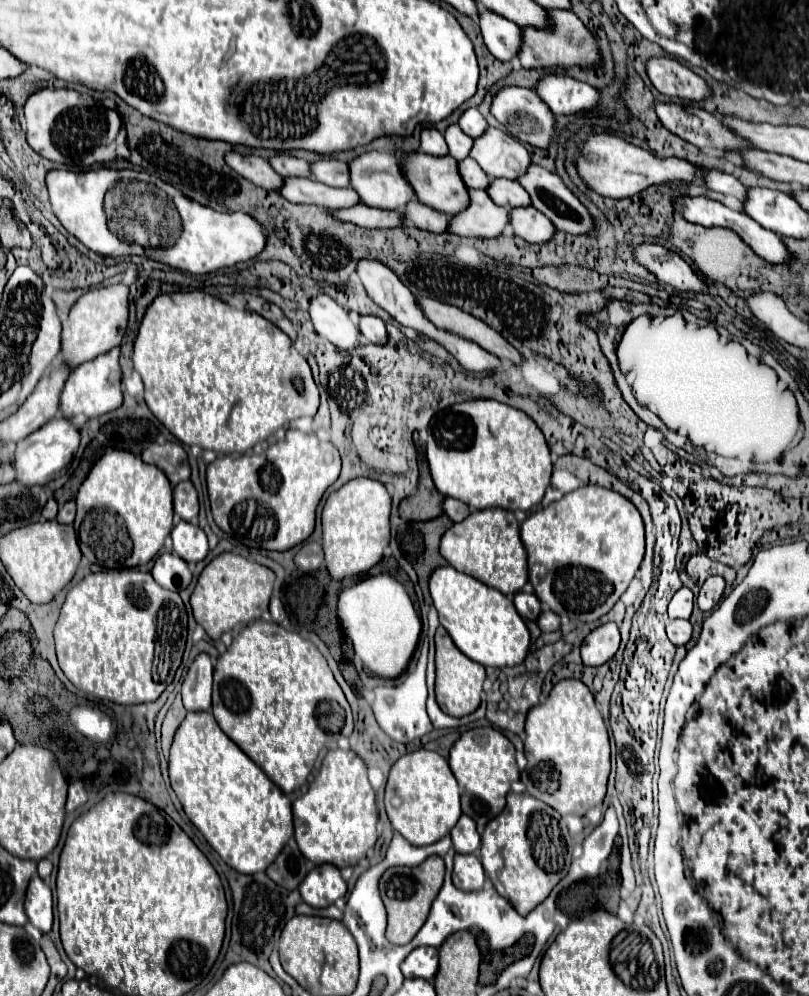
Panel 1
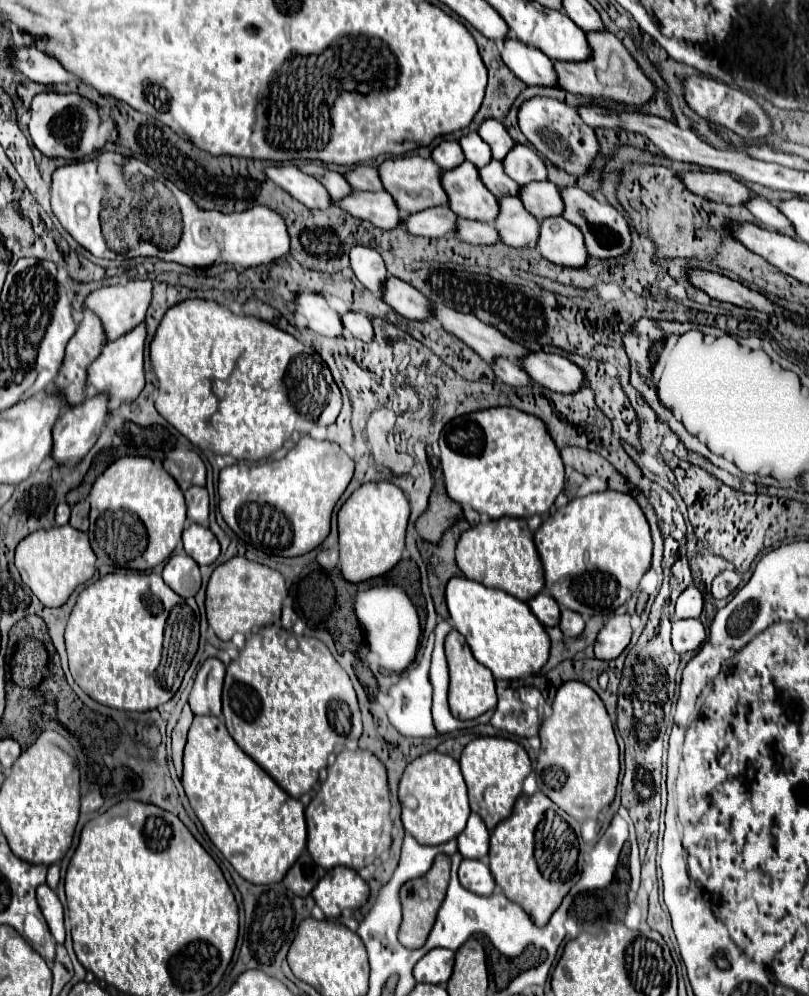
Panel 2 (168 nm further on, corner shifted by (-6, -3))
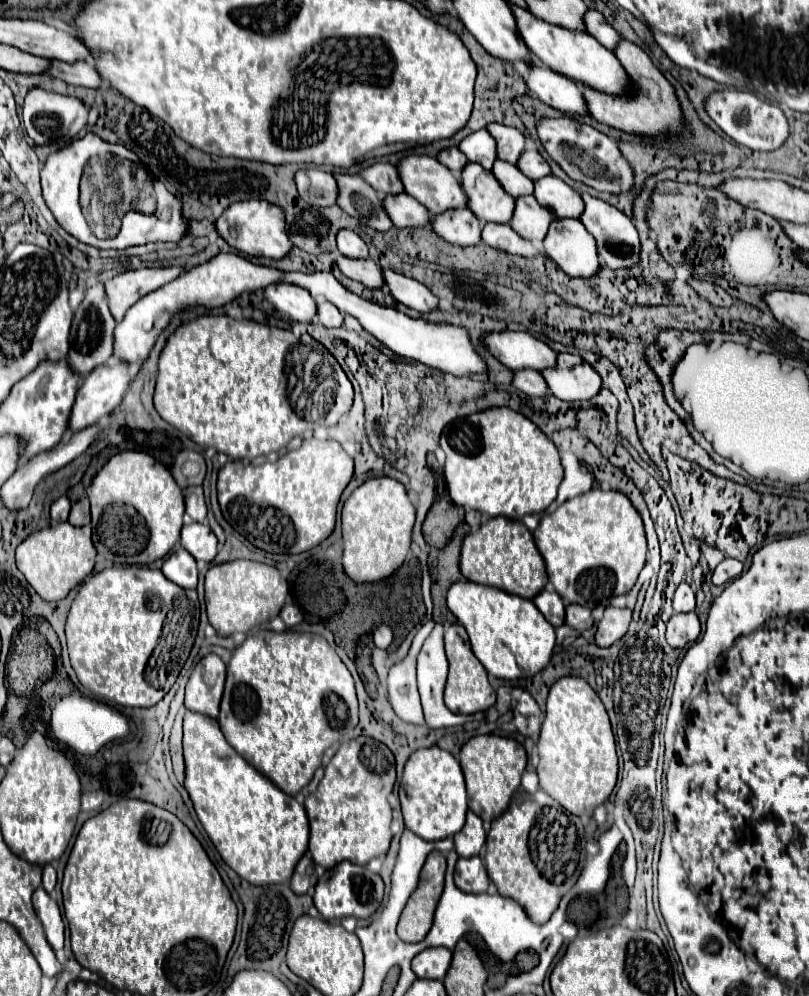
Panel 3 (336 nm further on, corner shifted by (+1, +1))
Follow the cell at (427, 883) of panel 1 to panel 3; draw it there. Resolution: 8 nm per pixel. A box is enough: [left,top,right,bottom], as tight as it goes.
[398,851,446,943]

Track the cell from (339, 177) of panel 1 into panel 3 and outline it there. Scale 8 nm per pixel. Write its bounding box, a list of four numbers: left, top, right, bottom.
[360,163,404,195]

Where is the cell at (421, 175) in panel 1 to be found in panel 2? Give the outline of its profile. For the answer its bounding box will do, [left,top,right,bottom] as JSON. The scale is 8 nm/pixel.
[441,161,499,223]

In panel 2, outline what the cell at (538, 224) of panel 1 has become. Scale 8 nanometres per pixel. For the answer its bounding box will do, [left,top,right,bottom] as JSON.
[537,217,589,267]

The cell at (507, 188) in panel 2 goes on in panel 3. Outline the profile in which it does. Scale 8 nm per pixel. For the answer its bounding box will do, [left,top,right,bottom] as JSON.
[492,161,534,197]

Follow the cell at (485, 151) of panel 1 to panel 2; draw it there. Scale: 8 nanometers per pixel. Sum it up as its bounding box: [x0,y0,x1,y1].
[501,143,547,185]

